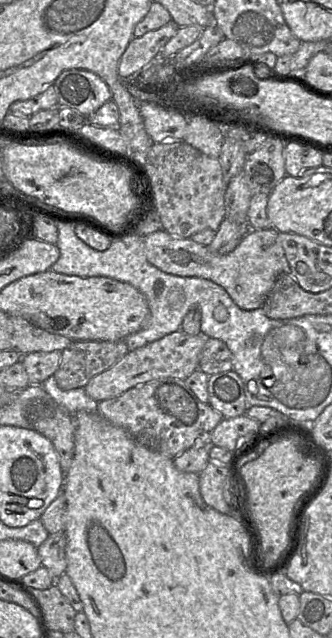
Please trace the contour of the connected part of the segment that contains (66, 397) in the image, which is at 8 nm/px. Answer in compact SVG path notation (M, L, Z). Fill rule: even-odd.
M53 375L42 383L42 387L55 403L67 410L71 415L79 411L98 412L99 402L90 398L84 388L63 390L58 386Z

